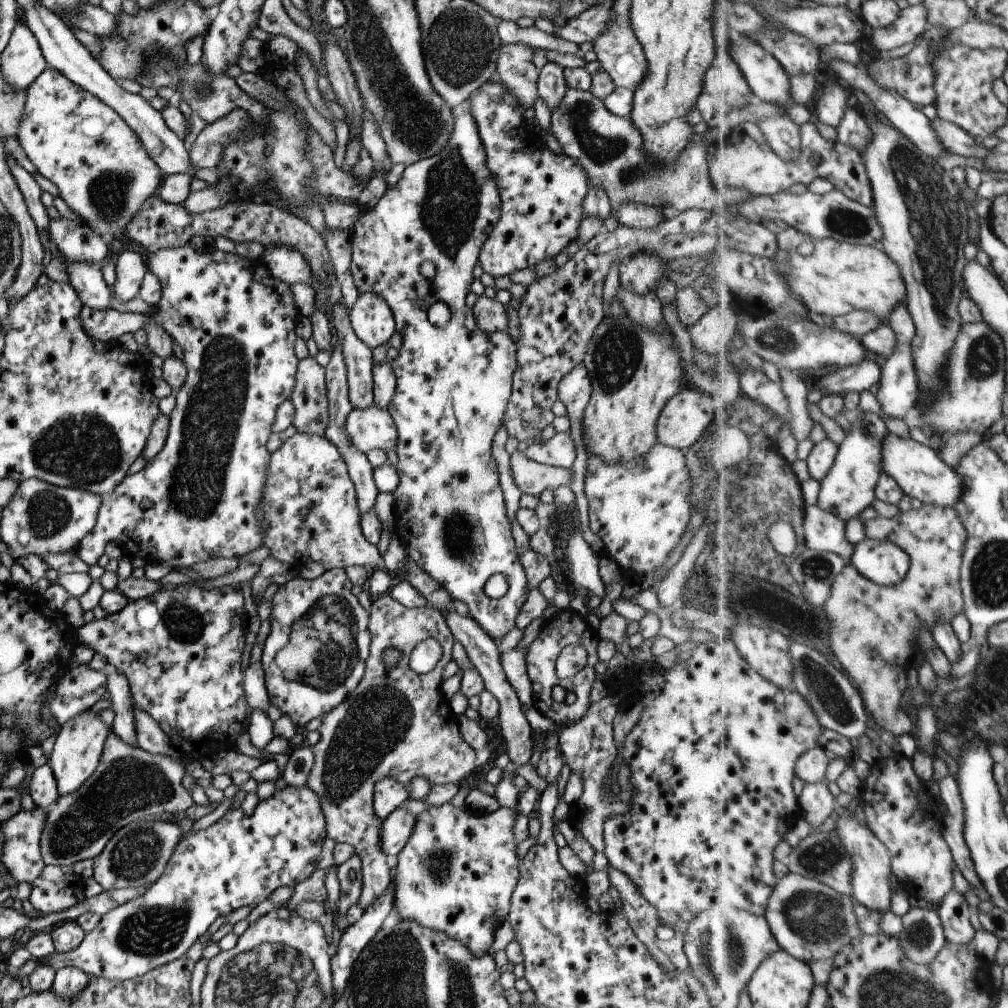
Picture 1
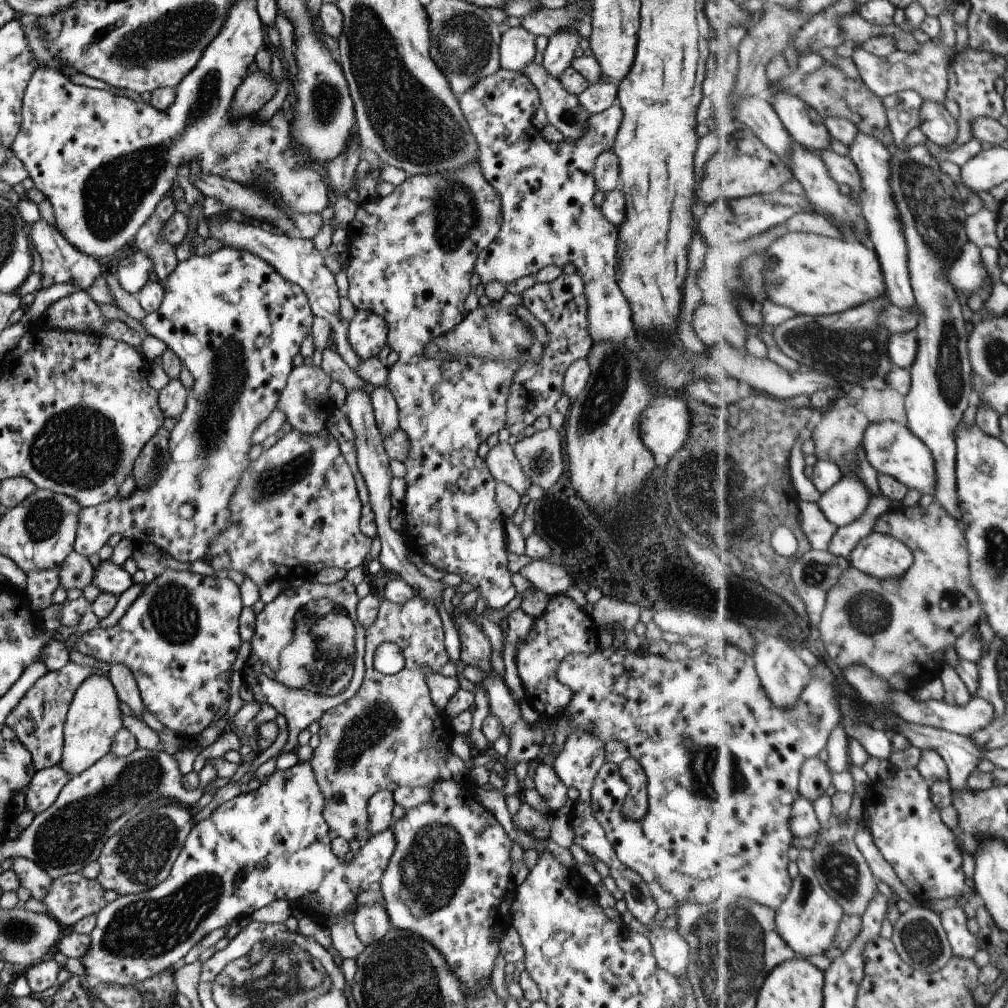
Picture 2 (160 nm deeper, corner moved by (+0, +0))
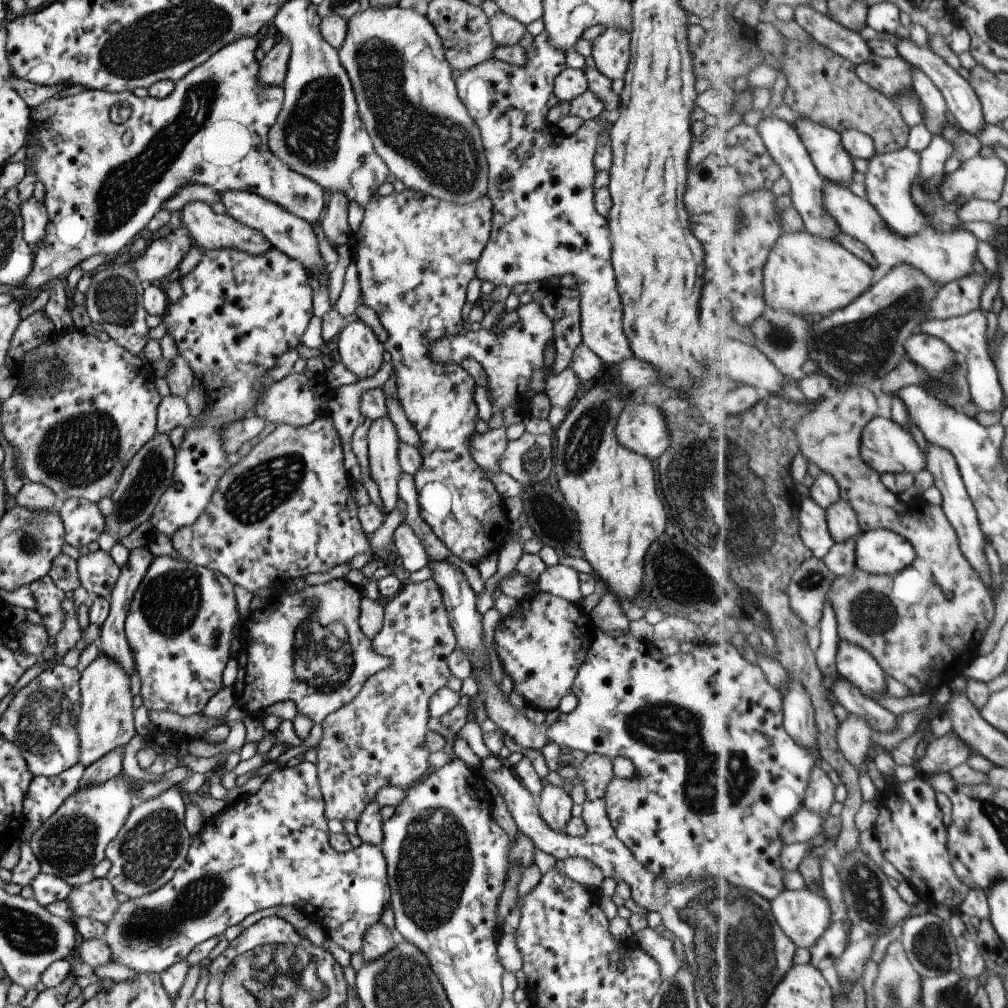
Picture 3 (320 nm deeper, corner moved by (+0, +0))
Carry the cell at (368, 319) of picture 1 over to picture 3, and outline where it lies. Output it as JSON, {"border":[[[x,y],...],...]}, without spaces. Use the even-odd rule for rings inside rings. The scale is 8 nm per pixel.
{"border":[[[349,323],[338,334],[339,362],[358,380],[371,378],[381,368],[383,350],[383,345],[364,323]]]}

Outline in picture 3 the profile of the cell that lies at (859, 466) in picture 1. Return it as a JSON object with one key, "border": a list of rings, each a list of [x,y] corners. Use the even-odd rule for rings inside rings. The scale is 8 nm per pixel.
{"border":[[[842,498],[827,510],[830,533],[837,543],[855,539],[861,534],[862,528],[855,509]]]}

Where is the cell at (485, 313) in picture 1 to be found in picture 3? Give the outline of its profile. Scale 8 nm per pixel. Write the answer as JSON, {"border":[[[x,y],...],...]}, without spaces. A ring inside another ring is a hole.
{"border":[[[530,302],[511,310],[505,311],[505,322],[509,324],[510,341],[505,348],[505,334],[499,338],[499,334],[493,330],[481,327],[475,332],[463,332],[457,336],[448,335],[436,340],[430,345],[429,356],[437,363],[460,364],[464,358],[475,360],[485,372],[485,384],[487,386],[488,401],[496,409],[503,411],[507,406],[514,406],[521,420],[529,416],[529,399],[537,393],[529,386],[529,378],[533,370],[542,369],[544,377],[552,374],[552,365],[545,369],[543,366],[543,352],[547,348],[547,342],[552,342],[552,322],[542,311],[539,303]]]}

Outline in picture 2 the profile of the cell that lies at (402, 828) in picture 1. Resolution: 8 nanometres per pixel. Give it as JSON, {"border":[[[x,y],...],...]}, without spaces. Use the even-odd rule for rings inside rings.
{"border":[[[297,761],[295,765],[285,770],[274,770],[265,781],[261,782],[259,787],[254,791],[247,791],[246,793],[239,793],[239,795],[223,802],[216,807],[208,818],[194,823],[193,828],[186,836],[183,848],[179,851],[177,858],[173,861],[172,867],[169,871],[169,876],[162,880],[157,886],[149,890],[133,893],[128,895],[121,895],[116,897],[112,902],[105,903],[103,908],[95,915],[96,923],[93,930],[90,932],[90,945],[85,956],[82,956],[79,961],[83,964],[85,972],[93,978],[98,978],[101,983],[118,984],[119,986],[127,986],[135,983],[140,983],[142,980],[158,975],[161,971],[176,966],[181,959],[193,946],[198,943],[201,938],[208,935],[211,931],[224,928],[227,929],[231,922],[235,922],[241,916],[249,917],[253,911],[259,910],[262,906],[273,901],[299,900],[303,896],[313,894],[315,902],[319,902],[319,912],[323,916],[331,916],[335,910],[335,923],[340,919],[351,921],[354,910],[357,908],[355,898],[357,892],[368,890],[372,887],[378,887],[381,875],[386,867],[388,858],[394,849],[394,838],[392,831],[389,829],[369,837],[365,842],[360,843],[360,847],[353,855],[351,860],[337,858],[330,849],[330,840],[327,836],[328,828],[322,817],[323,796],[319,792],[318,784],[316,783],[310,761]]]}

